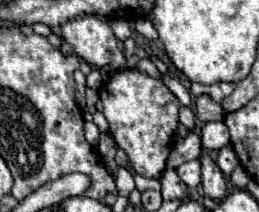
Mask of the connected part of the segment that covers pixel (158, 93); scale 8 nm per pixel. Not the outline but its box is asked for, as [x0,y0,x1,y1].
[99,69,181,179]

